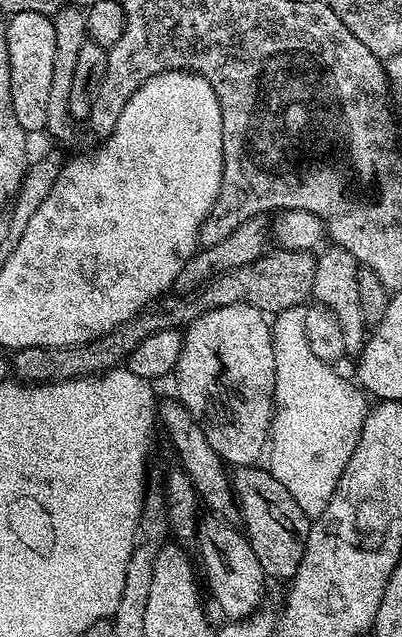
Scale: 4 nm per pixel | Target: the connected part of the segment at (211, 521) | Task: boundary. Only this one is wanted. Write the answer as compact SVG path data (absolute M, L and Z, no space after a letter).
M216 517L202 518L197 525L195 544L197 551L201 554L199 567L205 570L203 583L209 586L217 607L229 621L248 619L250 615L258 610L261 598L265 595L265 583L267 576L263 565L259 565L259 557L255 557L255 549L251 549L249 539L245 536L244 530L237 531L228 522Z

